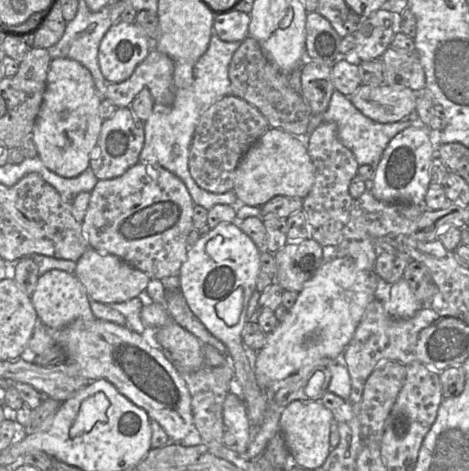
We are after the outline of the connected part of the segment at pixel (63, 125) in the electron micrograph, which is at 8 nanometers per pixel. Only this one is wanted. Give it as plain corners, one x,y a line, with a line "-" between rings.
68,58
52,59
42,104
32,129
38,157
44,165
56,174
72,178
90,166
91,152
96,147
104,119
99,112
101,99
90,71
79,62

